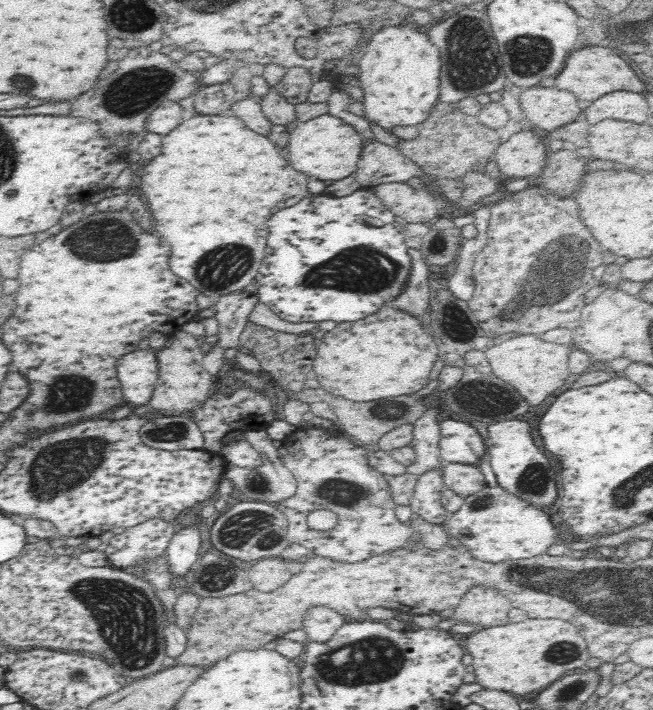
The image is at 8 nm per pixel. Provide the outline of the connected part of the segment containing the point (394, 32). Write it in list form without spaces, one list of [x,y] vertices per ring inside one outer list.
[[[387,25],[377,31],[366,48],[361,49],[357,64],[360,68],[360,86],[364,97],[364,108],[366,116],[374,120],[382,128],[393,126],[419,126],[420,122],[426,120],[432,107],[439,98],[439,84],[441,74],[440,51],[428,38],[428,34],[414,30],[414,25]]]

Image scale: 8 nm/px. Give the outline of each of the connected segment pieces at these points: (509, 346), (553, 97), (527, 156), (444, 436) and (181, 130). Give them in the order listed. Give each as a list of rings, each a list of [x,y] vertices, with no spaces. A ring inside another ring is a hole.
[[[526,334],[526,336],[516,336],[516,338],[502,338],[493,341],[490,347],[484,352],[488,357],[492,372],[504,380],[506,384],[514,386],[518,390],[518,394],[522,394],[522,398],[530,404],[530,406],[538,406],[542,404],[550,394],[554,394],[554,390],[558,390],[560,386],[564,386],[570,370],[568,370],[568,348],[564,346],[564,352],[554,346],[548,344],[540,338],[536,338],[534,334]],[[496,344],[496,346],[492,346]],[[548,358],[560,358],[560,364],[550,364]]]
[[[532,86],[524,89],[519,98],[522,114],[542,130],[554,130],[572,122],[578,114],[578,100],[572,92]]]
[[[522,130],[503,142],[494,154],[502,181],[516,178],[530,178],[538,174],[546,164],[546,146],[536,132]]]
[[[444,420],[439,427],[439,447],[443,462],[478,466],[485,447],[480,433],[472,425],[458,420]]]
[[[235,114],[230,118],[196,116],[182,122],[176,130],[164,136],[162,154],[150,160],[144,166],[142,174],[142,192],[154,216],[156,232],[172,248],[174,256],[170,258],[172,272],[194,284],[199,293],[211,300],[246,290],[244,286],[252,282],[264,260],[268,218],[280,212],[282,208],[288,208],[306,198],[308,196],[306,184],[308,176],[296,172],[288,164],[288,160],[280,156],[276,146],[266,136],[248,130],[242,119]]]

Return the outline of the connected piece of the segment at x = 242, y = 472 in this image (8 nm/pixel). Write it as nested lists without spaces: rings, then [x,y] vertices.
[[[246,430],[243,434],[248,443],[263,456],[262,464],[250,469],[227,463],[223,476],[234,482],[234,487],[236,490],[240,490],[241,496],[246,498],[246,500],[277,504],[280,501],[293,497],[297,492],[297,480],[284,465],[284,461],[278,455],[278,449],[274,447],[274,442],[267,431]]]

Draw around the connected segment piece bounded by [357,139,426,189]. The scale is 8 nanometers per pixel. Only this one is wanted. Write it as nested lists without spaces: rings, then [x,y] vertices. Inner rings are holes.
[[[374,139],[371,142],[363,143],[363,149],[359,160],[357,180],[360,188],[372,189],[379,184],[404,183],[413,176],[426,175],[423,170],[408,156],[399,153],[395,147],[380,143]],[[400,156],[400,166],[388,166],[396,162]]]

